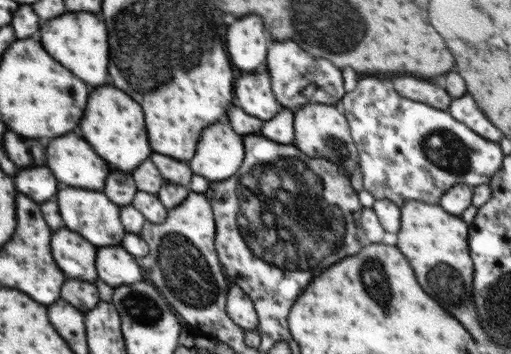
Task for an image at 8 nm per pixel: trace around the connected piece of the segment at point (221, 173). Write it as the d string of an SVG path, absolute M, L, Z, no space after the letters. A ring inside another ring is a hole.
M210 125L204 129L200 149L196 149L196 161L190 161L191 170L210 182L232 177L245 156L242 138L230 129L230 125Z

